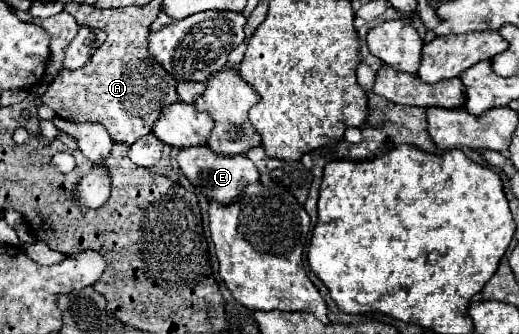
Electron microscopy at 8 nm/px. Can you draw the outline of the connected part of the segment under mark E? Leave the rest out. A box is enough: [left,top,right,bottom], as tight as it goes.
[177,146,259,204]

